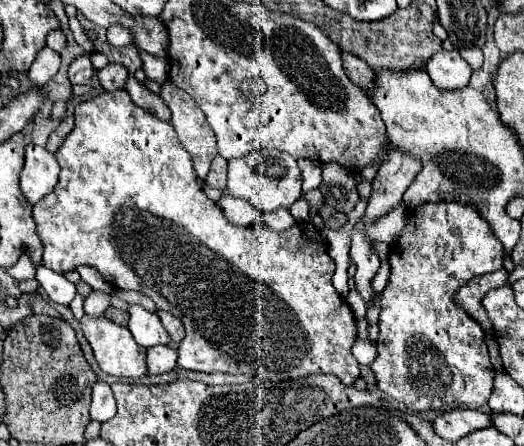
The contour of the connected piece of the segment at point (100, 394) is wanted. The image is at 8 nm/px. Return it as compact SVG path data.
M97 382L93 386L93 400L91 400L91 420L107 422L115 416L115 398L111 386L107 382Z

